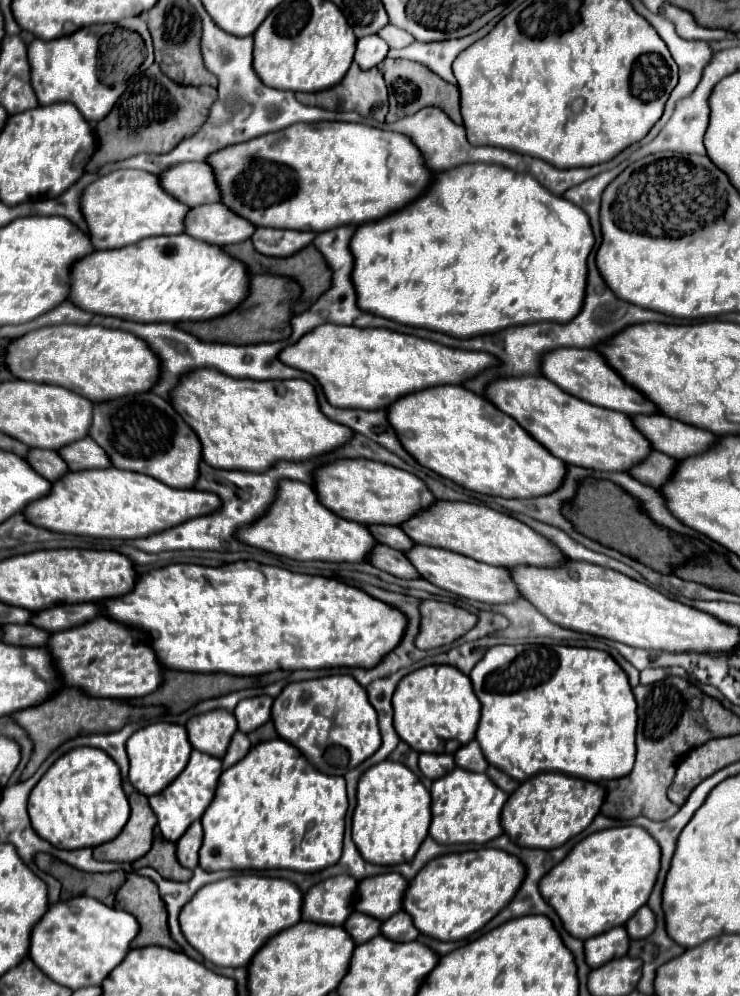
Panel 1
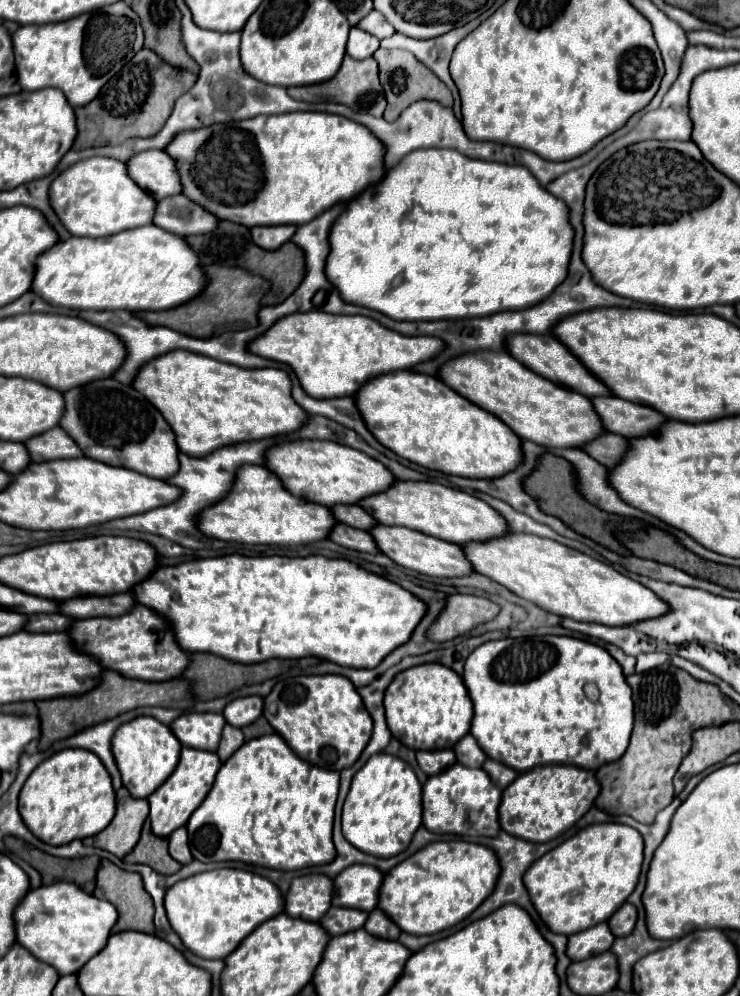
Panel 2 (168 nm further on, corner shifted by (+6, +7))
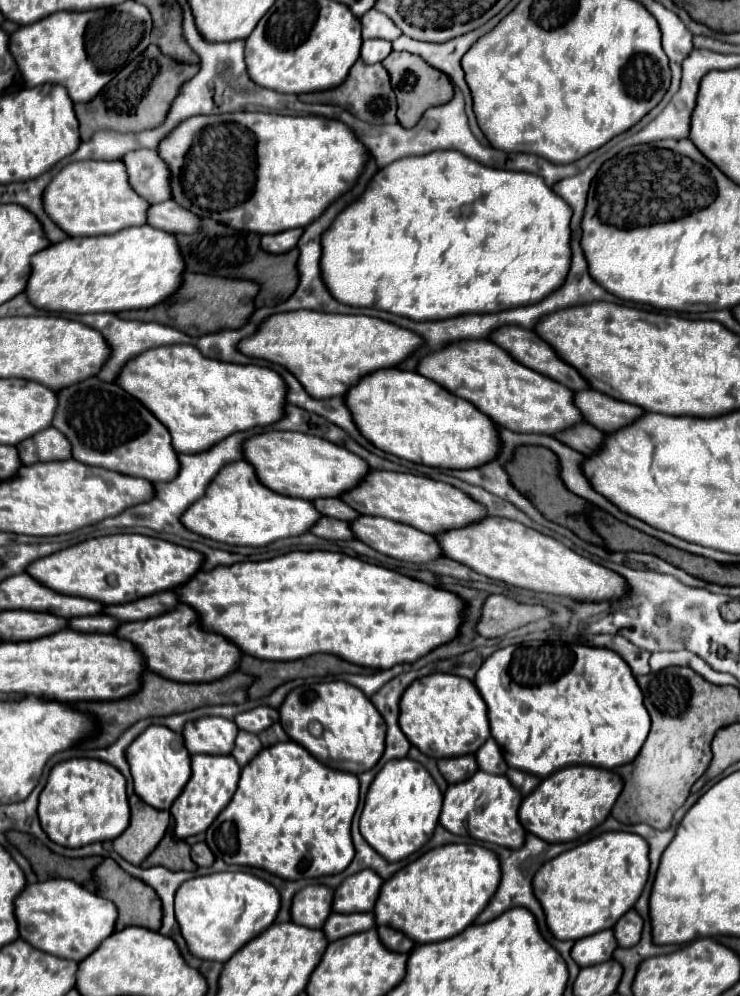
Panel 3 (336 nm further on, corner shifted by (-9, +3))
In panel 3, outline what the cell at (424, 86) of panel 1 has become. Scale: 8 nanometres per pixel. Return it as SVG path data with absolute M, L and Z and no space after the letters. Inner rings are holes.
M393 51L383 61L383 65L391 75L391 85L393 85L393 91L397 95L397 105L399 105L397 117L399 117L399 123L403 127L413 127L421 119L423 111L427 111L427 107L443 105L443 103L451 101L455 95L451 79L443 71L431 69L423 59L419 59L419 55L411 55L407 51L401 51L401 53Z

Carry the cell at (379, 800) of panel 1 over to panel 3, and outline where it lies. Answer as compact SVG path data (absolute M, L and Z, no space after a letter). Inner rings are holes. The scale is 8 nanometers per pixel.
M409 757L387 761L367 791L365 807L359 817L359 831L363 839L387 861L405 859L433 837L441 801L443 795L435 779L419 761Z

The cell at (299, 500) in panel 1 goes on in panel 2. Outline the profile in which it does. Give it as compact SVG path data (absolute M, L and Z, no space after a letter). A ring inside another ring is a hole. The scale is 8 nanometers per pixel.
M240 467L232 495L224 503L216 503L216 507L204 511L200 531L212 539L246 545L298 545L326 539L334 523L336 519L328 507L290 495L266 467Z

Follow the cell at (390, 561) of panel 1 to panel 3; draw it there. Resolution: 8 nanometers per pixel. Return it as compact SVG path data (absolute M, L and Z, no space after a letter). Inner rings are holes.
M333 517L319 519L319 523L311 529L311 533L315 533L317 537L323 537L323 539L343 539L343 541L355 539L351 525L347 521L339 521Z

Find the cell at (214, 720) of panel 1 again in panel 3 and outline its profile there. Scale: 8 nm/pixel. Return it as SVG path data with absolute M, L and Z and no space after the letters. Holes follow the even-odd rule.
M201 717L185 723L183 739L191 755L229 755L233 751L237 725L231 719L223 717Z

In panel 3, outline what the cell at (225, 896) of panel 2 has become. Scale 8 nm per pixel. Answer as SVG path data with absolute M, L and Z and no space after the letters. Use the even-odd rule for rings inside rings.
M211 873L189 879L175 893L175 917L189 951L199 959L229 961L245 943L261 935L281 909L279 891L251 873Z

